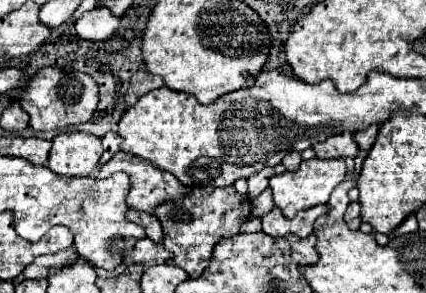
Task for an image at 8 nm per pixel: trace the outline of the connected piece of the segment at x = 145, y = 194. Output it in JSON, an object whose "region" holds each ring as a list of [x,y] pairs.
{"region":[[[118,151],[102,169],[98,169],[94,173],[94,177],[110,177],[116,171],[124,171],[130,175],[130,193],[128,193],[126,201],[128,201],[128,207],[132,207],[136,211],[144,211],[144,213],[152,215],[158,205],[168,203],[168,201],[182,201],[190,193],[190,189],[186,185],[182,185],[180,181],[176,181],[176,177],[172,177],[172,173],[168,173],[164,169],[156,169],[156,165],[152,165],[132,153],[124,153],[124,151]]]}

